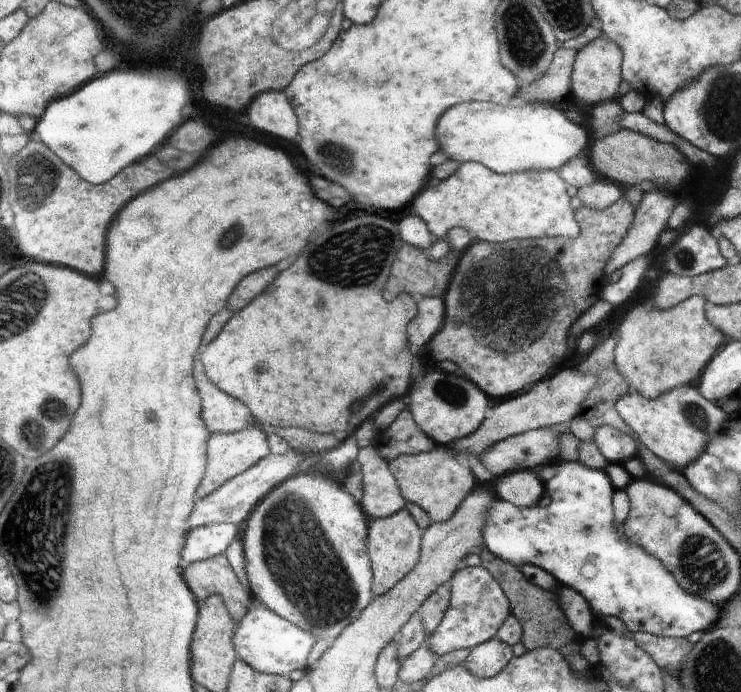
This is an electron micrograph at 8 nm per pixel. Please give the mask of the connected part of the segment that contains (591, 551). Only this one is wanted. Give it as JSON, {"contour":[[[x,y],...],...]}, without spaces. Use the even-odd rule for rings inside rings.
{"contour":[[[579,460],[561,461],[555,465],[556,476],[552,476],[548,482],[544,482],[545,492],[548,493],[551,500],[548,506],[542,507],[539,506],[539,504],[534,504],[534,506],[528,506],[528,508],[520,508],[520,506],[516,506],[515,504],[508,502],[508,500],[504,500],[498,496],[491,501],[490,506],[484,510],[484,516],[486,516],[486,526],[484,526],[483,531],[485,548],[496,555],[496,558],[510,562],[510,564],[514,564],[518,569],[524,564],[540,566],[540,568],[546,570],[548,574],[551,574],[557,580],[559,585],[570,587],[576,592],[579,592],[586,599],[586,602],[588,602],[588,606],[590,606],[592,616],[594,617],[594,626],[592,626],[594,638],[602,636],[602,634],[608,634],[608,632],[611,631],[610,626],[606,624],[606,618],[612,618],[612,616],[614,616],[614,618],[620,618],[620,620],[626,624],[626,628],[633,633],[642,631],[662,637],[687,638],[692,632],[708,631],[712,627],[712,622],[714,622],[716,618],[720,618],[718,606],[714,606],[714,604],[710,604],[710,602],[706,602],[706,600],[702,600],[702,598],[696,598],[696,596],[698,596],[696,594],[688,596],[688,592],[684,592],[684,590],[676,584],[676,580],[672,578],[672,574],[664,570],[662,562],[660,562],[656,556],[650,556],[648,552],[644,552],[644,548],[630,544],[625,535],[624,540],[618,538],[616,530],[612,528],[612,520],[614,520],[614,514],[612,514],[612,494],[614,486],[607,473],[602,470],[592,470],[591,468],[587,468]]]}

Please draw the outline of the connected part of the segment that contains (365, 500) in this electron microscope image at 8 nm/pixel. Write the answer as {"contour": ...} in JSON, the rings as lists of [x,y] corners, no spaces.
{"contour":[[[372,444],[359,448],[356,464],[362,472],[361,503],[368,516],[373,519],[386,518],[406,507],[407,501],[388,461]]]}

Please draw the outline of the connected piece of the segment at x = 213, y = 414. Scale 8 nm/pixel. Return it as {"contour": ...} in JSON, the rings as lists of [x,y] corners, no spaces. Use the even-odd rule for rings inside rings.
{"contour":[[[196,360],[196,380],[200,392],[204,392],[204,418],[212,432],[236,432],[254,424],[252,414],[240,400],[216,388],[208,378],[202,360]]]}

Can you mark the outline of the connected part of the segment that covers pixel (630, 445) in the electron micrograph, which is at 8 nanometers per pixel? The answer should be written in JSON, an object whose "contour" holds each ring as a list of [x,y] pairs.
{"contour":[[[598,426],[593,440],[606,460],[613,464],[622,464],[624,460],[637,454],[638,445],[635,438],[624,434],[624,432],[618,432],[618,428]]]}

